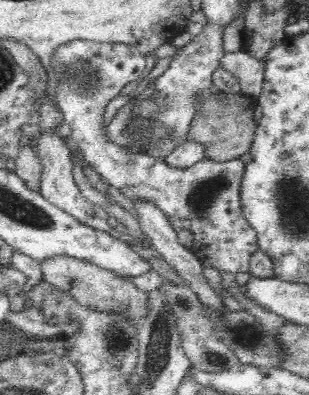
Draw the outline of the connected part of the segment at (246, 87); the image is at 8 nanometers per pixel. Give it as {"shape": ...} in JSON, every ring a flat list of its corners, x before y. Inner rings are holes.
{"shape":[[246,51,225,52,220,67,230,71,240,83,240,93,258,100,264,83,265,59,257,59]]}

